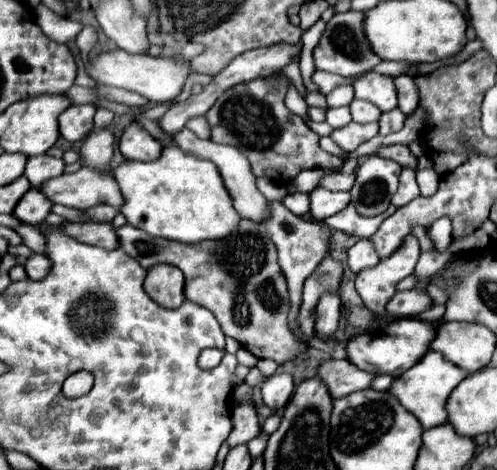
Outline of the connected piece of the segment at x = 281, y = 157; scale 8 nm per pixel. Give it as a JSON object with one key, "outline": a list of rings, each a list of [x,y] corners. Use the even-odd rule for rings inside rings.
{"outline":[[[284,75],[280,79],[258,77],[254,81],[240,83],[224,91],[224,95],[220,95],[220,99],[216,99],[216,103],[204,115],[212,131],[210,139],[214,143],[234,145],[240,153],[246,155],[256,177],[268,175],[282,183],[288,183],[304,169],[344,165],[344,159],[326,153],[318,145],[320,137],[284,105],[288,83],[290,79]],[[268,85],[278,85],[278,93],[270,93]]]}

